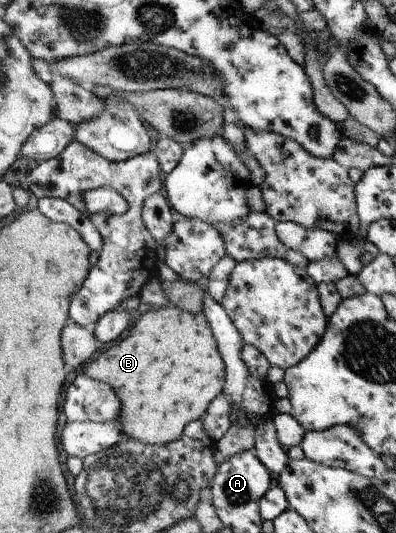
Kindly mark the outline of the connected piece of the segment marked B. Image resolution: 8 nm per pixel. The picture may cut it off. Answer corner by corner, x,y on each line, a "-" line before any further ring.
172,304
148,311
131,335
115,344
87,364
85,373
121,389
123,415
119,426
124,435
131,433
149,445
175,443
193,419
202,420
207,407
223,391
223,355
217,351
216,337
203,312
189,313

